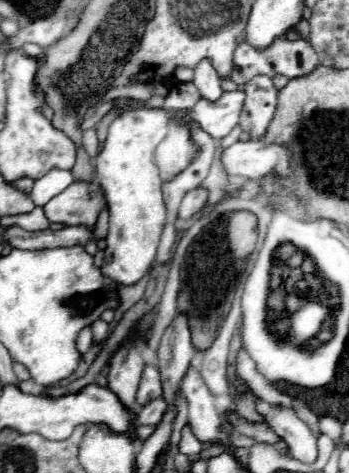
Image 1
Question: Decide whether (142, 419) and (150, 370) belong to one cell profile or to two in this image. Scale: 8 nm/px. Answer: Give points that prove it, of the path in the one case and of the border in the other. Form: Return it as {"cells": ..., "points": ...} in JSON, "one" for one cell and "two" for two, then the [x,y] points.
{"cells":"two","points":[[137,409],[146,407],[147,403],[150,403],[151,401],[153,401],[153,399],[157,399],[157,397],[163,396]]}

